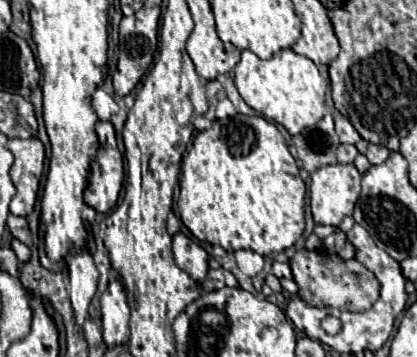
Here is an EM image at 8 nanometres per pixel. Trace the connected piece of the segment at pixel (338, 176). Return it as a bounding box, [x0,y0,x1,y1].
[311,165,361,227]

